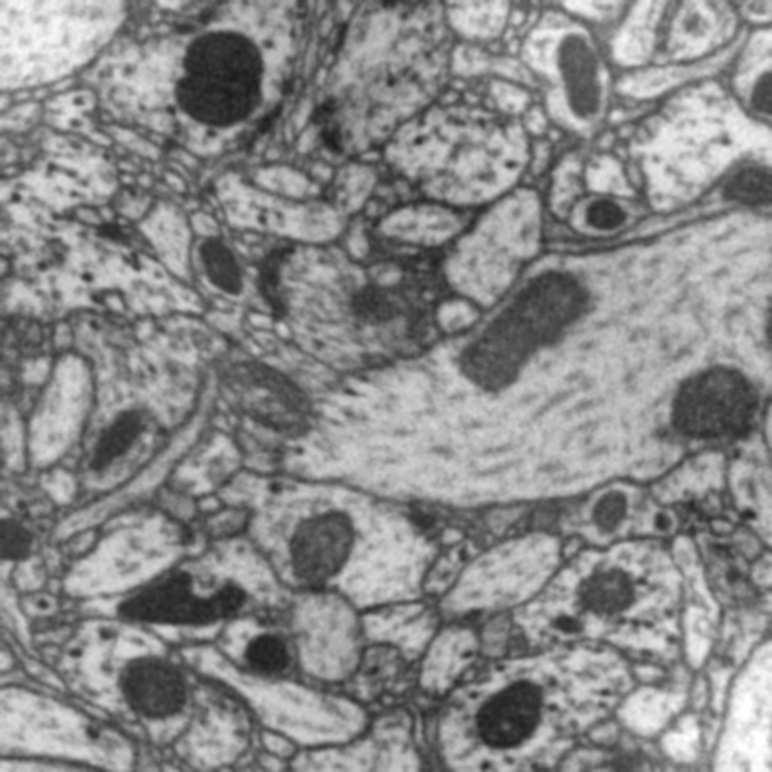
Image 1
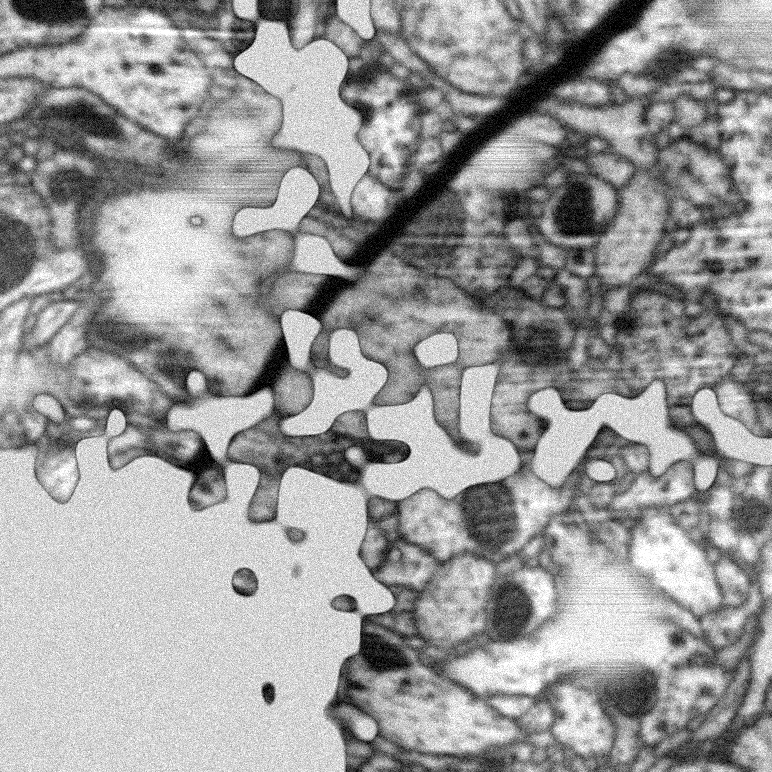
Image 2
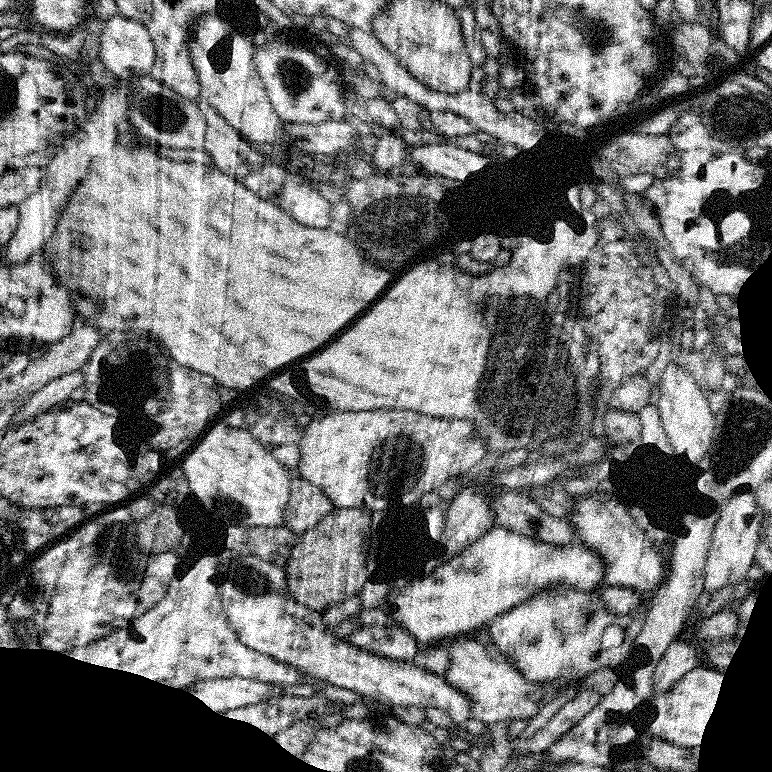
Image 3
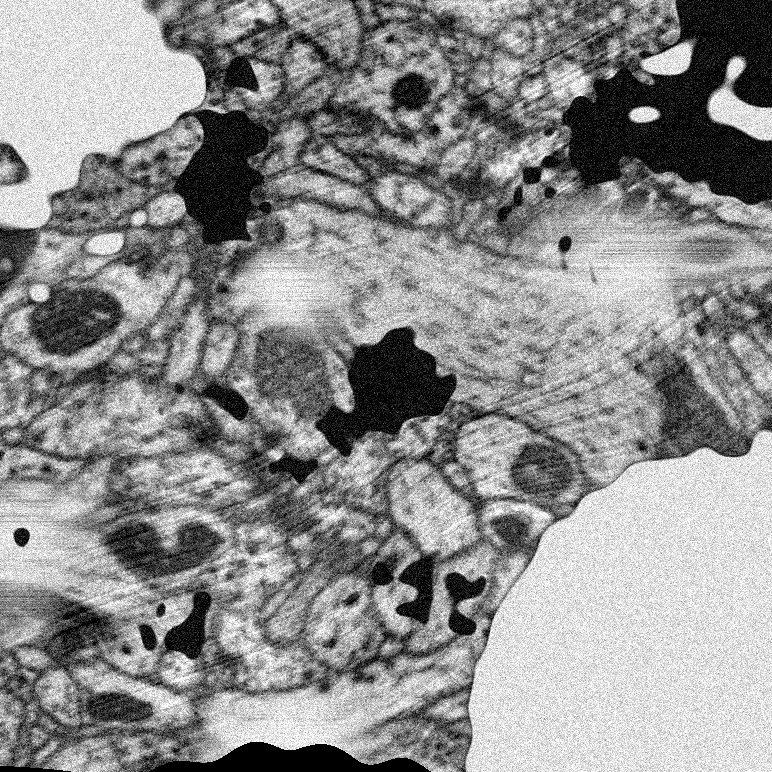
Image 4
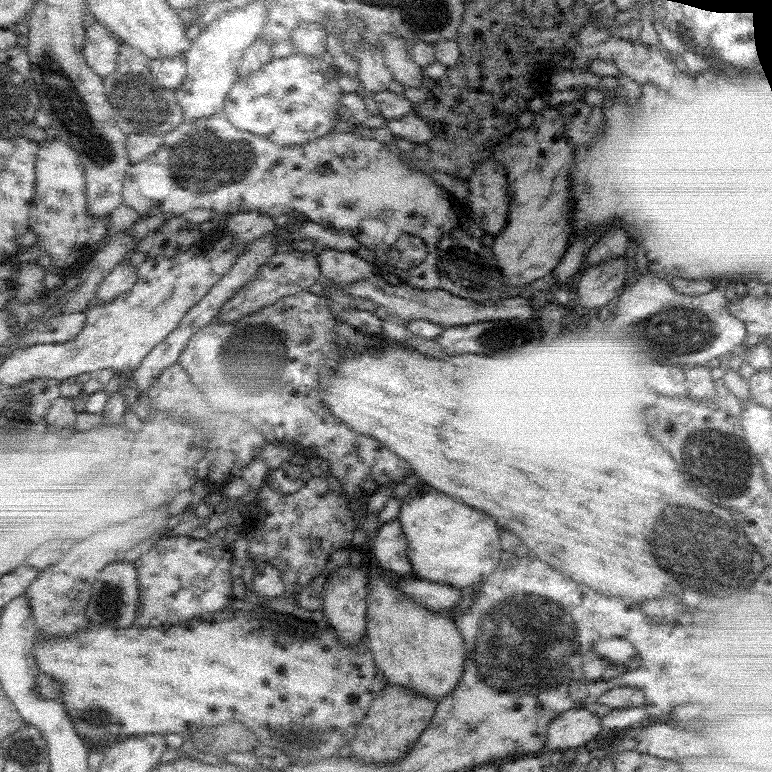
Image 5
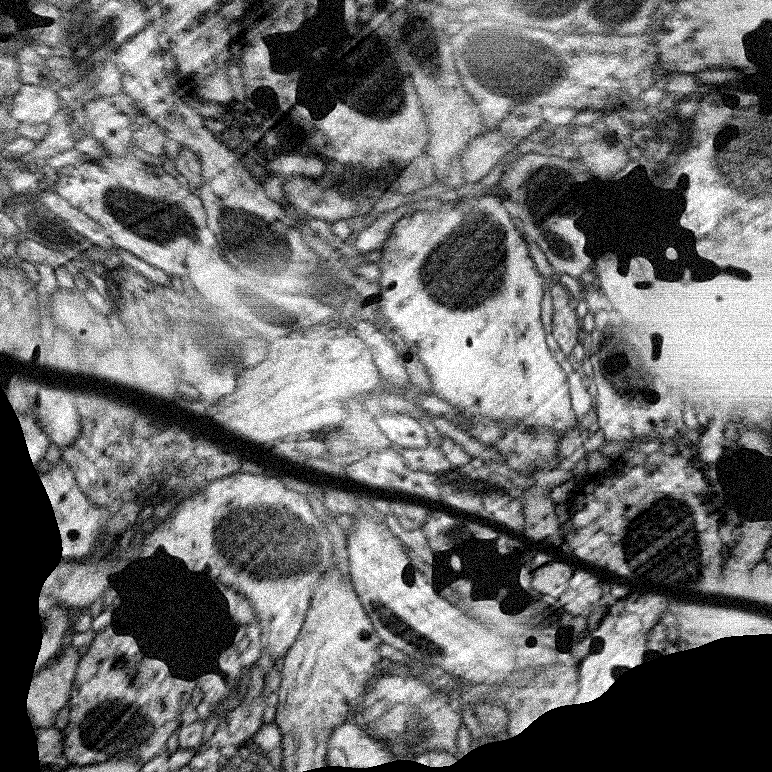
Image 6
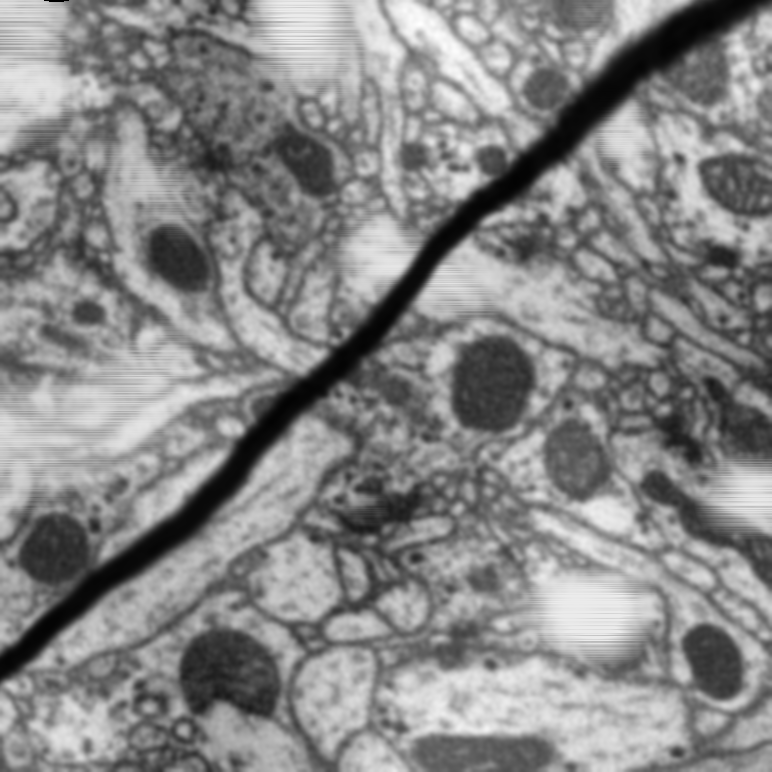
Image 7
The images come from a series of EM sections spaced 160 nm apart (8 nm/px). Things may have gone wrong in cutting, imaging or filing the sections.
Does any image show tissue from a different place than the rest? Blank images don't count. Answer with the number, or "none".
6

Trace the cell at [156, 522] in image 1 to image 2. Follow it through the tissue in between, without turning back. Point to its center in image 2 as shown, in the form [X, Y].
[659, 549]

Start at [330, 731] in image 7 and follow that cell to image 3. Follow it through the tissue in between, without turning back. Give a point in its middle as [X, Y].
[241, 487]

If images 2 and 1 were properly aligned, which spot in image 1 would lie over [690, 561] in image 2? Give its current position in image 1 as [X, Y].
[75, 578]

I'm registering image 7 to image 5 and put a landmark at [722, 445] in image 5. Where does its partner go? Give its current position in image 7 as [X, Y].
[49, 535]

